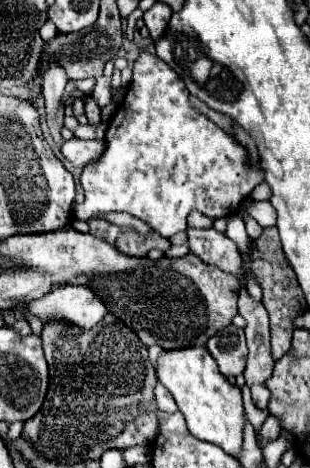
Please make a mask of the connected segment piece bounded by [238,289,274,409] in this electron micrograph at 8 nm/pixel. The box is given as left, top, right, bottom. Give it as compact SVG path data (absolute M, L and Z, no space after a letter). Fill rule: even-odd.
M242 289L238 299L240 315L246 319L246 339L248 339L248 365L244 371L246 383L252 391L252 401L258 409L268 407L270 391L266 389L266 381L272 375L274 359L270 353L270 327L268 327L268 313L262 303L250 299L248 291Z

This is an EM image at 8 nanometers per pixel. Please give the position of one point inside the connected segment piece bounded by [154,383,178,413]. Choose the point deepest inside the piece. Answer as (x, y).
(165, 402)

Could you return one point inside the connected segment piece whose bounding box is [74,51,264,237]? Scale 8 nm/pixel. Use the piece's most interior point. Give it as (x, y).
(163, 158)

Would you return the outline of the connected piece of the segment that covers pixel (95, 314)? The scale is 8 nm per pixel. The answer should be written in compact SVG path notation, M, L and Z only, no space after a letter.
M74 285L58 287L42 299L34 299L34 303L24 303L14 309L18 309L22 317L28 313L38 317L44 325L52 321L64 321L82 329L92 329L106 315L104 303L88 287Z

